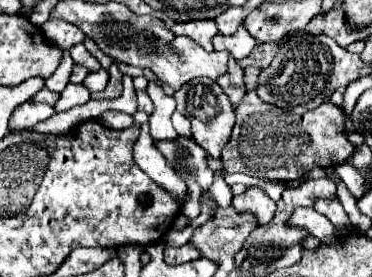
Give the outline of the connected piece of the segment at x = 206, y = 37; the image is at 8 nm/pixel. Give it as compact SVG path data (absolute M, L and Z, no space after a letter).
M207 19L207 21L187 21L187 23L175 23L171 27L171 31L175 35L187 35L193 41L197 41L205 51L213 51L211 45L211 37L217 33L215 21Z

